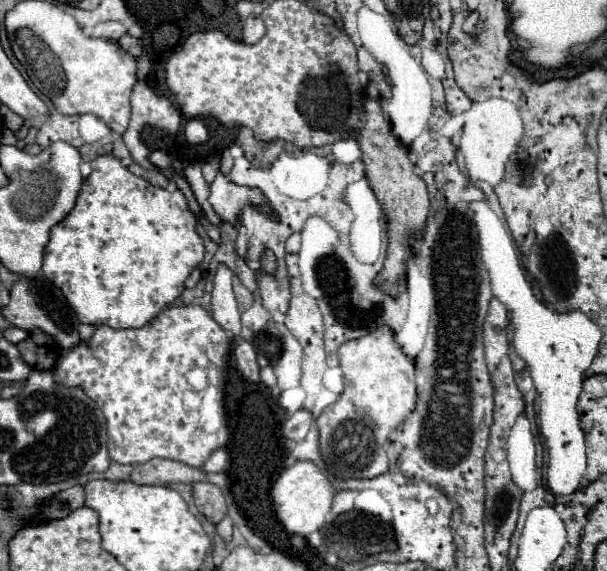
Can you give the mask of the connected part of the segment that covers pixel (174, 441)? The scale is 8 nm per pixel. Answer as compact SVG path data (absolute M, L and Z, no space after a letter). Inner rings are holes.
M168 306L154 320L150 320L142 328L116 330L116 328L110 328L110 326L98 326L98 330L94 332L94 336L88 342L80 342L68 354L60 356L60 360L56 362L56 368L54 368L54 378L56 378L56 382L60 382L64 386L82 388L102 408L102 412L106 416L106 422L108 422L108 452L110 452L110 458L114 462L136 466L136 464L144 464L144 462L148 462L152 458L170 458L170 460L184 462L184 464L194 466L194 468L202 468L204 462L208 460L210 452L214 452L216 448L222 448L226 444L226 440L228 440L228 428L226 428L226 416L224 416L224 378L222 378L222 370L226 366L228 346L230 346L228 334L212 320L212 316L204 308L200 308L200 306ZM192 368L202 368L206 372L208 384L206 384L204 390L194 390L188 384L186 372L192 370Z

